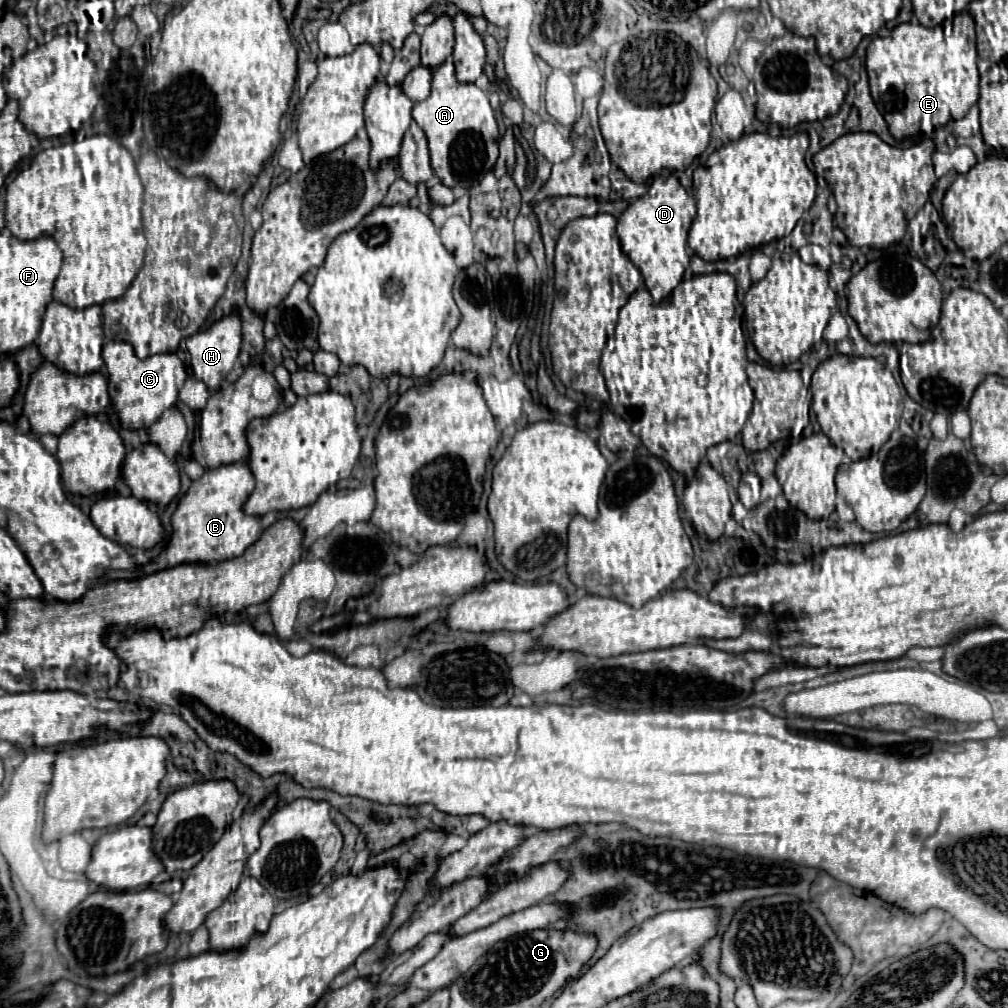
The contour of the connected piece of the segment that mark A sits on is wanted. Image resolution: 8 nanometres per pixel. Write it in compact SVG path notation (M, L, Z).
M451 59L443 61L439 67L433 69L435 77L431 83L431 95L425 101L415 103L413 107L413 119L417 125L427 133L429 149L431 149L431 167L435 169L435 175L441 179L443 185L451 187L473 187L477 185L485 173L489 173L497 161L497 141L499 141L499 129L495 121L495 113L489 105L489 97L483 89L479 89L475 83L461 83L455 77L455 65Z

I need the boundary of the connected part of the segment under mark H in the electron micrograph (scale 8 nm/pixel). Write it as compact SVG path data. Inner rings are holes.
M233 309L223 319L215 321L207 331L199 331L199 333L187 337L185 351L189 353L189 365L195 373L195 377L203 379L203 383L209 389L219 389L223 379L227 377L227 373L233 369L235 359L239 357L241 343L243 343L243 325L241 325L241 317L239 317L237 309Z

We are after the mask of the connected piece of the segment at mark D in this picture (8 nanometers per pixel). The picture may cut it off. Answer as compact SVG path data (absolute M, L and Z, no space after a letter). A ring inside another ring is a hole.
M667 173L657 175L649 191L643 197L629 203L629 207L617 221L617 235L621 247L633 261L633 265L641 271L645 287L655 297L655 301L665 299L681 283L683 273L689 267L687 233L695 219L695 213L695 197L685 191L685 187L673 173Z

